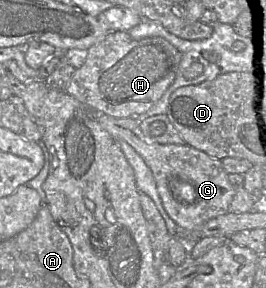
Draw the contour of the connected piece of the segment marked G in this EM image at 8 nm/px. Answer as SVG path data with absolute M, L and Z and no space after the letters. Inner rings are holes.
M101 113L100 125L115 139L130 144L152 171L162 205L182 231L192 231L206 221L229 212L235 187L228 180L221 160L186 144L158 144L144 136L137 118L115 118Z

